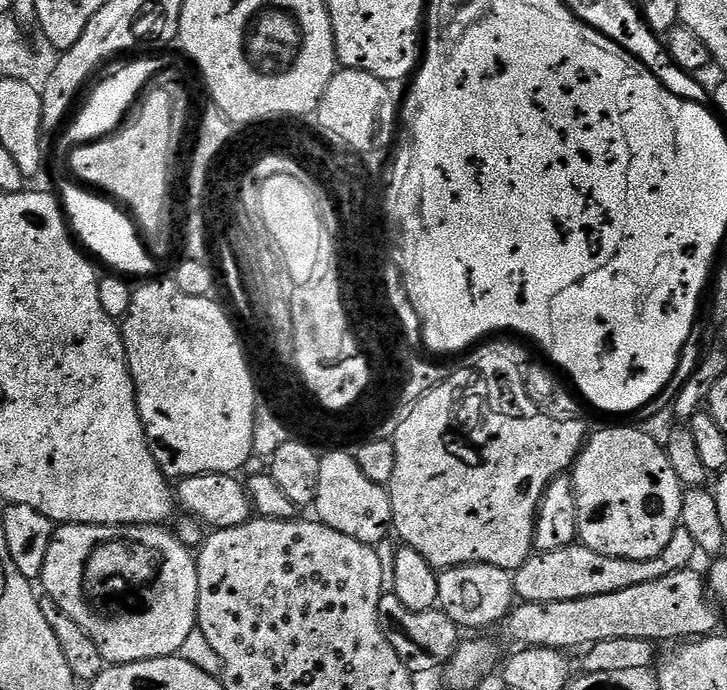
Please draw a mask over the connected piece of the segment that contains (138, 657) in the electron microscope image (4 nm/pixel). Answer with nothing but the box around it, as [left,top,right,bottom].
[39,524,198,665]

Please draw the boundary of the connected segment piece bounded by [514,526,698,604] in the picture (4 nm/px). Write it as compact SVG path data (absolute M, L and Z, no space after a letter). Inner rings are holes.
M683 526L677 528L674 538L670 538L666 550L649 560L627 560L626 558L610 558L606 554L598 554L594 550L585 548L577 542L567 544L564 548L550 550L549 552L537 551L528 557L523 566L514 573L515 595L521 601L529 604L549 604L559 600L577 600L578 598L594 598L598 594L618 594L618 590L630 590L630 586L642 586L642 582L654 582L658 578L666 578L675 572L683 572L693 567L692 559L698 556L698 549L693 535Z

